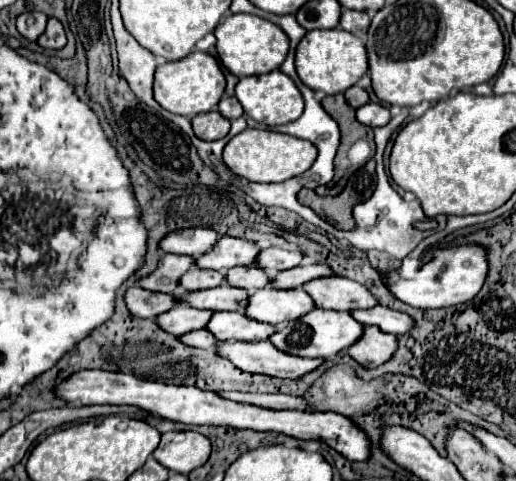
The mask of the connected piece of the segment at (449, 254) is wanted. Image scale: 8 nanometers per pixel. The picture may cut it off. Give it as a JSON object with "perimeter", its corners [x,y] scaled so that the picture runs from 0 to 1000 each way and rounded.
{"perimeter":[[[893,509],[874,518],[847,518],[839,543],[822,549],[804,580],[762,580],[762,568],[734,568],[746,597],[781,630],[808,642],[847,642],[878,638],[913,626],[944,572],[940,518],[928,509]]]}

